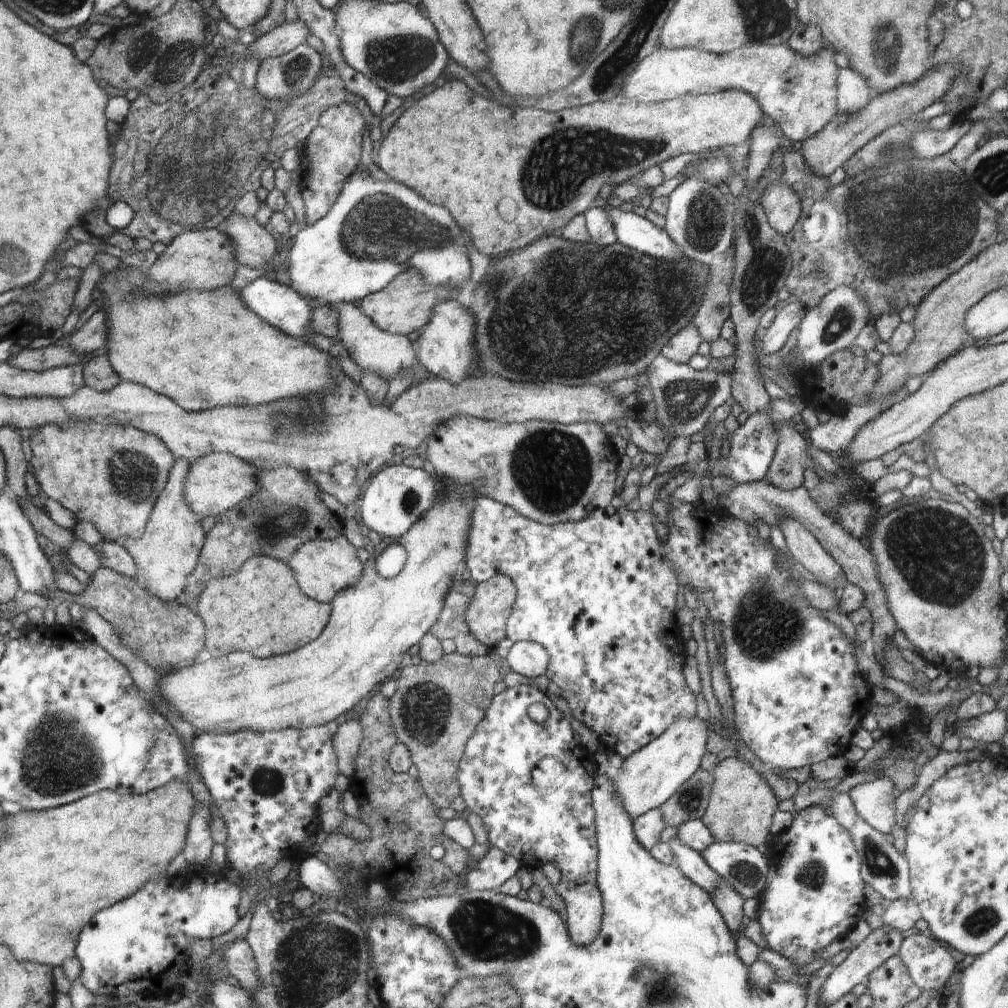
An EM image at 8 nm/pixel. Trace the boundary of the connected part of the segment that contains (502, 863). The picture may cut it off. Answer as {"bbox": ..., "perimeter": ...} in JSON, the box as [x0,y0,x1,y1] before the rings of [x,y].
{"bbox":[466,847,521,891],"perimeter":[[[490,847],[479,860],[477,868],[466,874],[466,890],[496,891],[521,867],[517,858],[504,854],[499,848]]]}

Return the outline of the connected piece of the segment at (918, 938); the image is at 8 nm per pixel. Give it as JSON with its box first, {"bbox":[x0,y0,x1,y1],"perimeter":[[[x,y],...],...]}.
{"bbox":[897,932,957,992],"perimeter":[[[928,932],[903,938],[897,952],[911,979],[923,991],[939,992],[956,970],[957,961],[938,939]]]}

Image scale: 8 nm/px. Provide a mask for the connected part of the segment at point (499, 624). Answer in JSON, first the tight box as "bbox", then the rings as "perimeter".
{"bbox":[465,574,517,648],"perimeter":[[[500,574],[480,581],[476,584],[475,590],[473,600],[469,602],[469,608],[465,610],[465,621],[474,638],[492,648],[492,644],[508,637],[507,622],[514,609],[513,604],[517,597],[517,590],[511,578]]]}

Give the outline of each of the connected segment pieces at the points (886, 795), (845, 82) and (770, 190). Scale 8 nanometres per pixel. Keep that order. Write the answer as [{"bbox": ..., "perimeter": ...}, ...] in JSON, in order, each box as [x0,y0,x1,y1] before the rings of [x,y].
[{"bbox":[848,777,897,835],"perimeter":[[[888,777],[856,785],[848,794],[859,816],[878,832],[885,835],[897,826],[895,784]]]},{"bbox":[836,67,879,116],"perimeter":[[[852,67],[839,68],[838,108],[836,116],[858,115],[879,92],[870,88],[865,76]]]},{"bbox":[764,182,801,235],"perimeter":[[[774,182],[764,192],[764,210],[770,226],[781,235],[788,234],[800,218],[801,199],[791,187]]]}]

